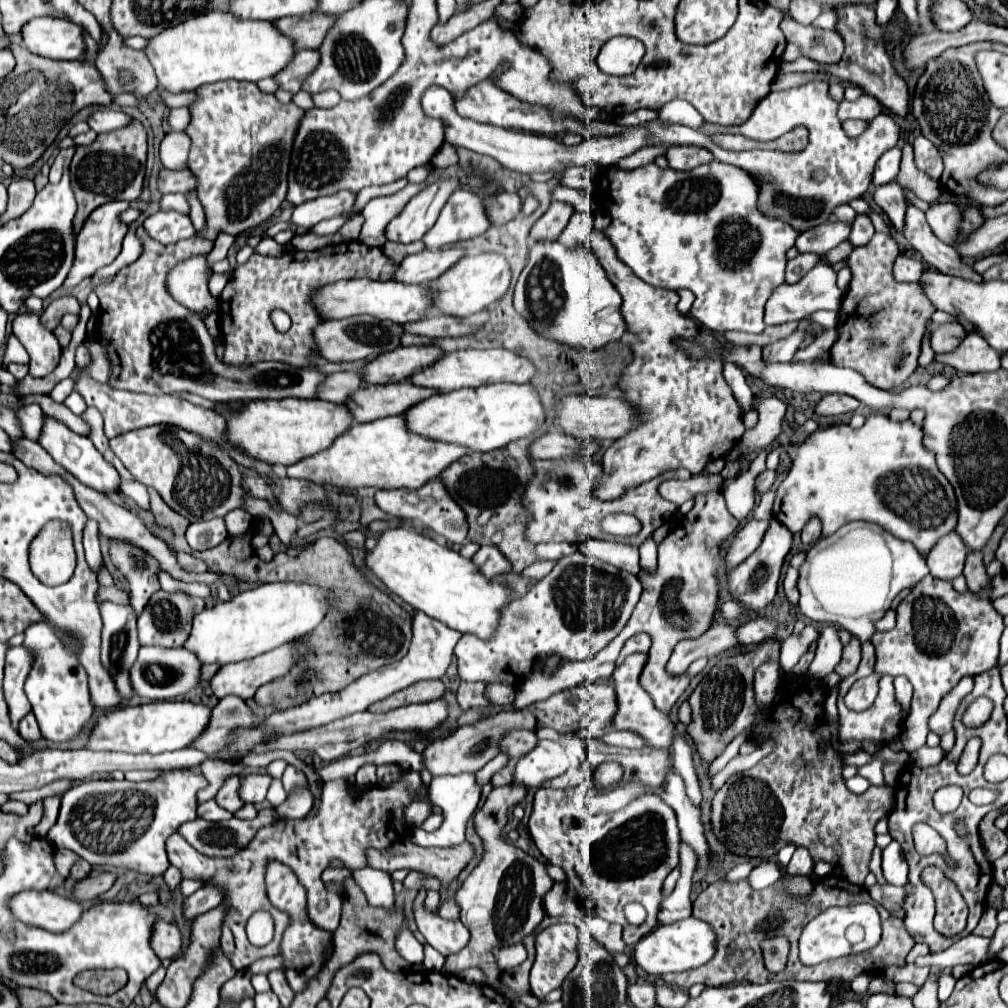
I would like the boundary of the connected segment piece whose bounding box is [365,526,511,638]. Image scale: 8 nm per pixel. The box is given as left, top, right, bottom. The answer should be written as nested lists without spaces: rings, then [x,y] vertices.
[[[387,528],[377,536],[373,550],[367,550],[365,566],[387,586],[389,592],[403,598],[413,608],[427,616],[445,622],[459,632],[473,632],[479,638],[491,638],[495,620],[505,604],[511,602],[511,588],[495,580],[485,582],[477,574],[473,560],[463,558],[459,552],[439,546],[435,540],[417,534],[411,528]]]

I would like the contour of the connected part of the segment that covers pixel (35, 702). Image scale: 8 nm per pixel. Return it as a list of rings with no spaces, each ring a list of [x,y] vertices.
[[[45,620],[31,622],[25,628],[23,648],[33,654],[31,672],[25,680],[25,694],[33,706],[41,734],[53,742],[67,742],[77,734],[77,730],[83,730],[93,714],[85,668],[77,662],[77,656],[69,652],[69,648],[61,642],[55,628]]]

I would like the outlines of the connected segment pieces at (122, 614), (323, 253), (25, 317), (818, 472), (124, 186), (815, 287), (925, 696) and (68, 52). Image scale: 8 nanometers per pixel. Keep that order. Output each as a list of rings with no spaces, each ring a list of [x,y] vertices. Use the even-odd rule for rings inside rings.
[[[101,602],[99,604],[101,620],[103,620],[103,646],[101,646],[101,662],[113,674],[113,680],[117,682],[117,690],[121,698],[131,698],[133,690],[129,686],[129,666],[133,666],[139,650],[137,640],[137,614],[131,604],[115,604],[115,602]]]
[[[341,242],[331,244],[315,252],[287,250],[283,256],[261,256],[253,254],[245,264],[237,266],[219,296],[219,316],[221,316],[221,336],[225,344],[225,362],[229,364],[255,364],[261,360],[281,360],[295,366],[309,366],[311,358],[317,356],[313,350],[313,328],[323,320],[315,314],[311,306],[311,290],[325,286],[327,282],[351,280],[359,276],[389,276],[393,274],[393,264],[383,256],[381,248],[365,246],[363,242]],[[271,310],[285,310],[293,324],[281,334],[275,330],[269,314]]]
[[[25,312],[17,314],[11,332],[23,344],[29,354],[29,374],[35,378],[43,378],[55,370],[61,356],[61,346],[55,342],[53,332],[45,330],[39,322],[39,314]]]
[[[871,414],[867,416],[867,422],[859,428],[859,430],[853,430],[851,426],[847,424],[839,424],[839,426],[831,426],[831,428],[823,428],[823,430],[815,430],[803,444],[787,444],[783,446],[783,450],[789,454],[791,458],[791,468],[789,468],[789,474],[787,478],[781,482],[781,486],[777,488],[777,498],[775,498],[775,506],[773,506],[773,516],[793,534],[797,534],[805,522],[811,518],[811,514],[819,514],[821,522],[823,522],[823,536],[829,536],[833,534],[837,528],[841,528],[843,524],[851,522],[851,520],[867,520],[867,522],[877,522],[879,526],[885,526],[885,530],[889,530],[891,534],[897,534],[897,538],[905,538],[907,542],[913,542],[917,546],[917,550],[921,550],[921,554],[929,554],[929,550],[933,548],[933,542],[937,542],[937,538],[941,538],[941,534],[947,534],[951,530],[955,530],[957,526],[957,500],[955,500],[955,494],[953,494],[953,486],[947,482],[947,478],[937,470],[937,464],[935,464],[935,458],[933,458],[933,452],[925,450],[923,442],[921,442],[923,434],[921,434],[921,428],[915,426],[911,420],[905,420],[905,422],[893,422],[889,420],[885,414]]]
[[[133,120],[133,126],[125,126],[125,130],[99,134],[91,146],[75,146],[75,156],[69,166],[71,188],[77,200],[73,232],[79,232],[85,218],[101,204],[113,200],[133,202],[139,198],[145,176],[145,158],[147,158],[147,134],[137,120]]]
[[[819,260],[799,282],[795,284],[781,284],[775,288],[775,292],[769,296],[765,304],[765,324],[785,324],[785,322],[797,322],[817,310],[831,310],[839,312],[841,308],[841,290],[835,284],[835,272],[831,266],[827,266],[823,260]]]
[[[925,576],[899,604],[897,626],[891,632],[873,634],[871,642],[877,656],[873,674],[859,678],[849,688],[845,706],[855,712],[867,710],[877,698],[881,676],[907,676],[913,684],[913,700],[911,714],[903,726],[901,744],[905,752],[913,754],[925,744],[929,732],[927,720],[929,714],[937,710],[937,702],[963,676],[975,676],[999,666],[999,638],[1003,628],[1003,616],[993,610],[987,598],[973,592],[957,592],[951,582]]]
[[[31,18],[21,28],[23,46],[51,60],[77,60],[85,52],[81,28],[59,18]]]

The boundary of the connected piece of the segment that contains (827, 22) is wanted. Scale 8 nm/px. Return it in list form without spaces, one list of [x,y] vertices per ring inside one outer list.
[[[823,10],[821,16],[813,22],[813,26],[821,26],[821,28],[833,28],[835,24],[837,24],[835,10]]]

